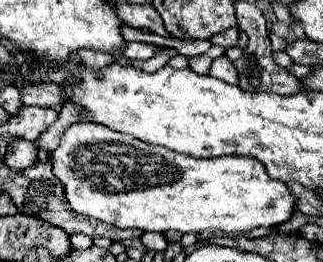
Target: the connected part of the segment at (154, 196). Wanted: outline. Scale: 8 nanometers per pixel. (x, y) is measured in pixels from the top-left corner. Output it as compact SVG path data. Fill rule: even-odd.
M77 124L67 128L63 140L55 152L49 154L55 168L55 176L65 184L65 196L71 208L83 216L109 222L117 228L131 228L143 232L167 232L179 230L203 232L249 232L253 228L277 228L291 220L297 210L297 198L287 188L285 182L271 180L259 164L259 160L249 156L221 156L199 160L185 154L175 154L169 148L153 146L123 132L113 132L103 124Z

